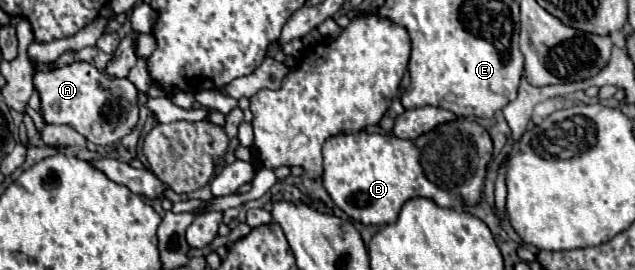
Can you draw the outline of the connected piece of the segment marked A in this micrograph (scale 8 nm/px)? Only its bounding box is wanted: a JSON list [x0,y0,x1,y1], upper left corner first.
[32,62,138,146]

